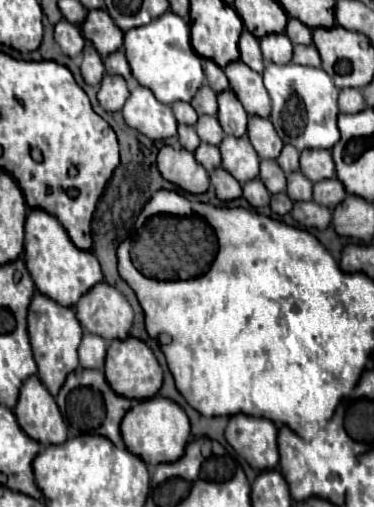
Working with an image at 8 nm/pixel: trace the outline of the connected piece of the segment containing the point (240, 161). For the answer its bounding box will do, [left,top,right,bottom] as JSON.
[220,136,260,184]

